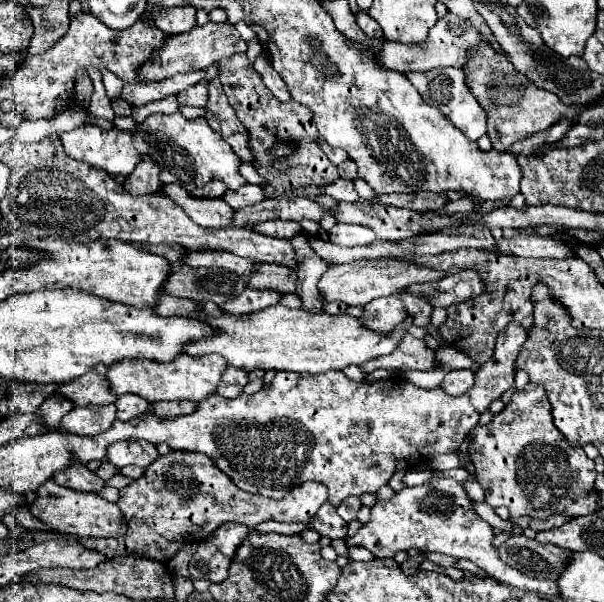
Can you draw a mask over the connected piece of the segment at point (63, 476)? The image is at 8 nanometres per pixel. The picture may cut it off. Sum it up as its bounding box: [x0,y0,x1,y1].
[53,468,105,492]

